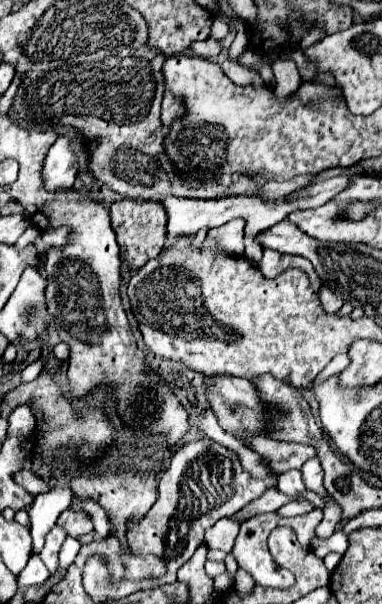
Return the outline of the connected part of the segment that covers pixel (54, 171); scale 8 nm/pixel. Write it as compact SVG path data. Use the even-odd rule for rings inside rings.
M60 136L52 146L44 162L44 184L52 192L60 188L72 188L78 174L78 158L74 148L70 146L68 136Z

